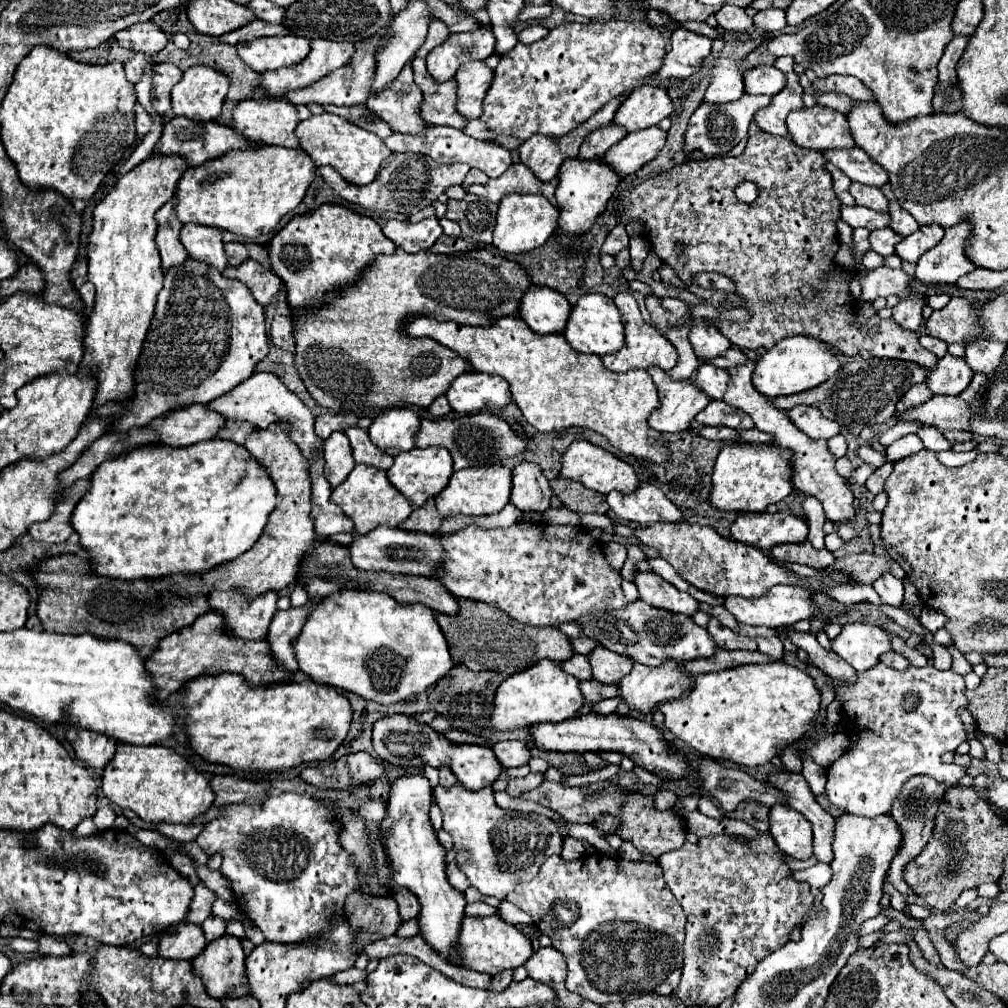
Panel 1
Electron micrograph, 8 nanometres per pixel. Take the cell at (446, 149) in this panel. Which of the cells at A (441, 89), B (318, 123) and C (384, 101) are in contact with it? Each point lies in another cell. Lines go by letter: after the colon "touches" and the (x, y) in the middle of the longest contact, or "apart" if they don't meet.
A: touches (445, 125)
B: touches (386, 145)
C: touches (410, 133)

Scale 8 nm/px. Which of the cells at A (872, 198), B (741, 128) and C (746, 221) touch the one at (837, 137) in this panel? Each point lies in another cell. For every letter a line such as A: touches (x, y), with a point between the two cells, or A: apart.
A: apart
B: apart
C: touches (803, 147)

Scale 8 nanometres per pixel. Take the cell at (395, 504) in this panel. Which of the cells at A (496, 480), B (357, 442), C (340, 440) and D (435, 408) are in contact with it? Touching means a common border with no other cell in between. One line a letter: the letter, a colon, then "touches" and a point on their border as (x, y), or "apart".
A: apart
B: touches (372, 465)
C: touches (346, 477)
D: apart

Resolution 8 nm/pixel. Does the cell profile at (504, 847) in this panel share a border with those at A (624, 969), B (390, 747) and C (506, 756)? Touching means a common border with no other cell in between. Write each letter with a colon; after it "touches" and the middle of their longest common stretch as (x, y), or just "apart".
A: touches (534, 877)
B: touches (472, 789)
C: apart

